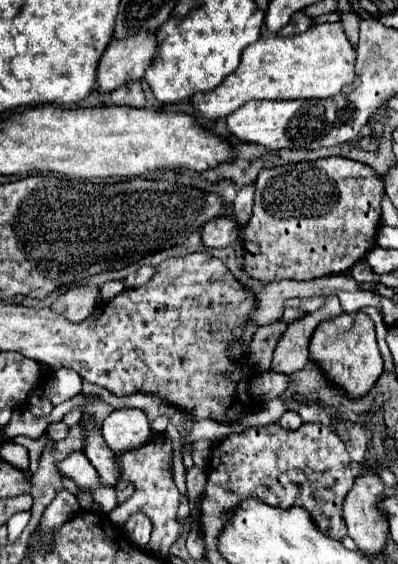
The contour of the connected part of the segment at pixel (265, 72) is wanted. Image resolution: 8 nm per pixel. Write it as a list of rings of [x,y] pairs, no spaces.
[[[340,21],[316,25],[308,29],[306,33],[302,33],[300,37],[272,35],[272,37],[256,41],[254,45],[250,45],[250,49],[244,49],[240,67],[234,73],[230,73],[226,81],[222,81],[222,85],[214,89],[214,93],[198,93],[192,105],[206,119],[216,121],[220,117],[228,117],[230,113],[234,113],[238,107],[242,107],[250,99],[328,99],[328,97],[336,97],[338,93],[342,93],[346,85],[354,83],[354,73],[356,73],[354,65],[356,65],[356,49],[348,41]]]

